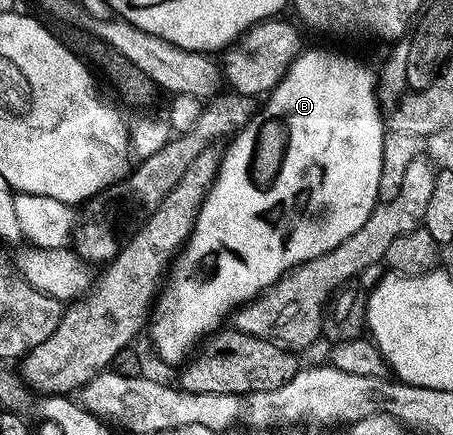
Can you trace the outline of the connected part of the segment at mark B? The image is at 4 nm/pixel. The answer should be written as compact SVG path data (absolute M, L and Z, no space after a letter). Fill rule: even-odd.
M302 50L296 61L287 69L285 78L268 92L267 98L260 104L253 119L228 140L229 148L224 148L220 168L200 205L200 213L196 215L192 233L179 253L181 277L175 278L173 288L165 293L163 291L156 300L151 317L152 335L150 334L154 352L169 365L184 362L190 356L190 347L193 345L195 347L205 336L218 328L221 319L227 313L229 315L234 309L252 301L280 280L286 272L335 249L341 241L355 233L367 221L379 202L381 195L379 177L383 169L386 134L387 128L379 102L379 79L375 71L372 71L367 64L360 63L349 55L340 55L337 51Z

